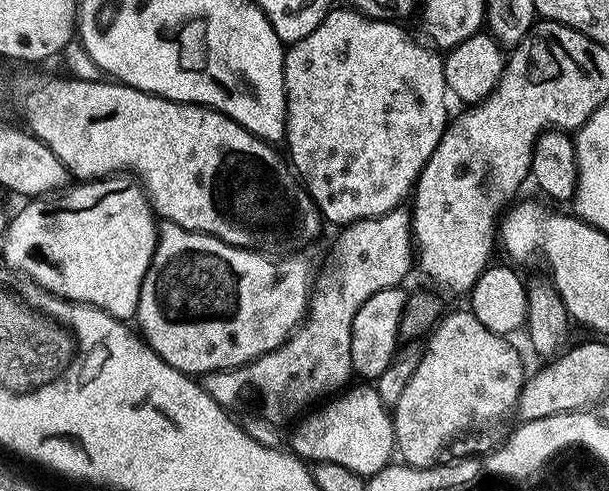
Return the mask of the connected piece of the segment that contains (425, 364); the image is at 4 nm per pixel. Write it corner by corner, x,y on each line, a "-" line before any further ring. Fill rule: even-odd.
470,311
463,313
451,313
442,318
435,325
430,337
426,340
427,349
422,352
417,371
413,373
413,379
409,379
409,383
405,387
405,391
401,391
401,399
397,399
397,403
393,406
393,418
395,427
395,444
397,446
398,456
401,458
402,464
411,465
415,469
430,469
440,460
439,457
443,453
443,448
454,439
458,433
467,433
470,429
475,429
478,425
491,425
494,421
499,421
502,417
512,416
513,410
518,406
519,396
521,395
521,387
525,380
525,372
523,373
523,357
510,345
506,336
489,331
485,327
485,323
481,323
481,319
477,319

